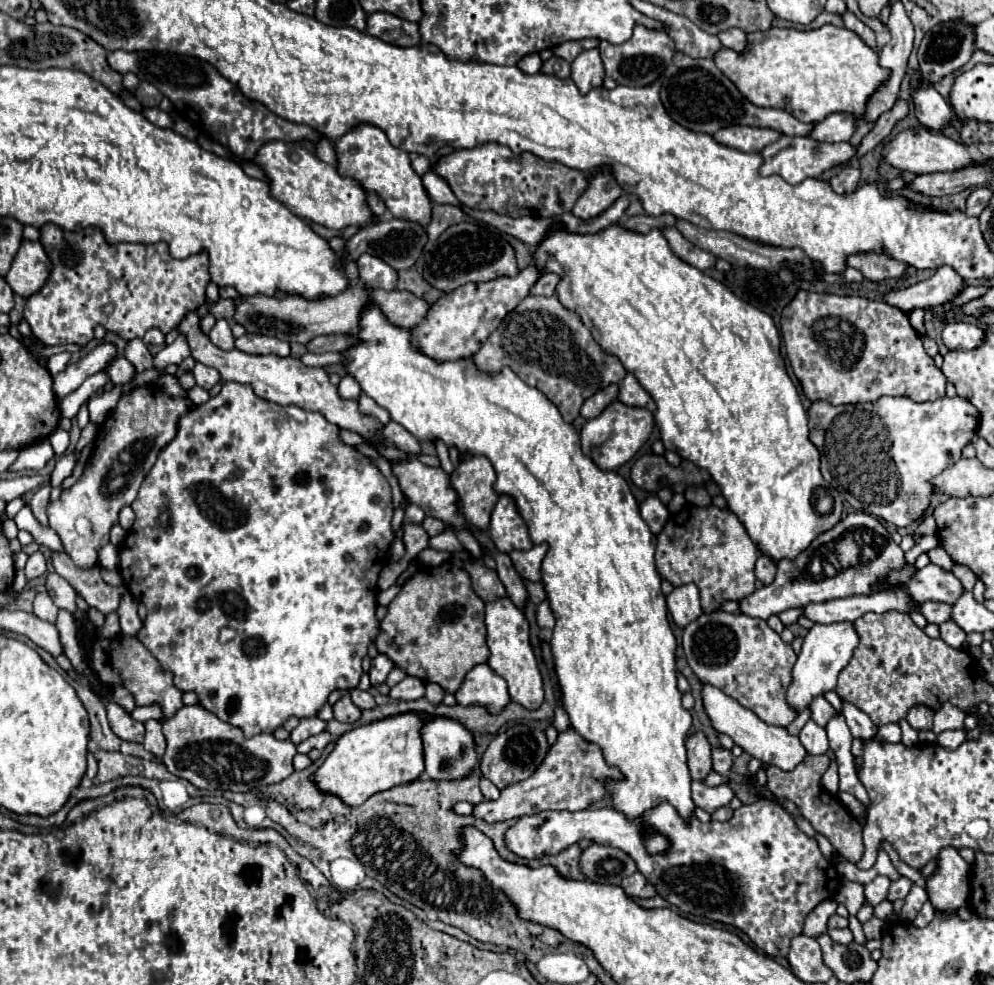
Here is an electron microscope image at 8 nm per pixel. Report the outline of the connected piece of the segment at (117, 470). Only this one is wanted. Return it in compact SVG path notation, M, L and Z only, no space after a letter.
M139 386L133 388L129 394L123 394L117 410L99 426L97 440L93 446L93 454L81 474L81 478L65 492L61 492L61 498L47 506L49 526L61 536L61 542L65 546L65 552L71 556L71 560L81 568L91 568L97 562L97 550L101 550L105 544L109 544L109 530L119 520L119 510L127 504L131 504L137 498L137 490L151 470L151 466L157 460L157 454L175 438L177 432L177 420L189 412L191 400L183 398L171 398L167 396L159 386Z

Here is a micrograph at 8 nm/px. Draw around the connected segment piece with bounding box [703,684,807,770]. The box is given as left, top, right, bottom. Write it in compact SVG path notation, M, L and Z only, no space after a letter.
M703 686L703 704L705 710L711 718L711 724L717 732L723 732L727 736L731 736L735 740L735 744L739 744L747 754L751 754L753 758L759 758L763 764L773 764L781 770L787 770L787 762L801 762L807 756L807 750L803 748L799 736L793 736L787 732L787 728L781 726L771 726L765 724L759 716L755 716L751 710L743 708L741 704L737 704L737 700L733 700L731 696L723 694L719 688L715 686Z

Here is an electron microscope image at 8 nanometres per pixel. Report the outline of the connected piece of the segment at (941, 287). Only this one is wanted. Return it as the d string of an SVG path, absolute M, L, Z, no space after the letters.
M941 266L929 280L903 290L891 290L883 296L883 300L903 312L911 312L913 308L931 308L943 304L959 294L963 288L963 278L957 276L953 268Z

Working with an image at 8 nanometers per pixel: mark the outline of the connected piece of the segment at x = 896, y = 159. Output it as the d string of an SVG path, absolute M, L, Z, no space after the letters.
M925 126L921 128L915 128L915 130L905 130L905 132L899 132L893 140L889 140L885 146L883 146L883 158L899 168L899 170L909 170L913 174L931 174L931 172L953 172L953 170L959 170L959 168L965 168L969 166L973 160L969 158L969 152L967 152L967 146L947 138L945 134L941 132L933 132L933 130L927 130Z

